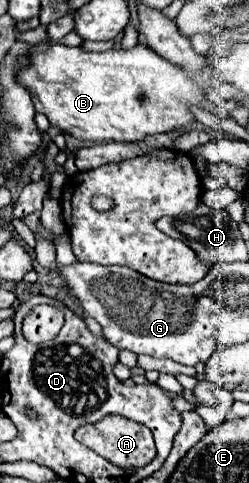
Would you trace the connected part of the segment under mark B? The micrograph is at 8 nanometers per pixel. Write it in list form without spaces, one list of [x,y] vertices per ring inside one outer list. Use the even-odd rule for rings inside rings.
[[[51,42],[49,46],[33,46],[31,50],[33,50],[31,52],[31,64],[21,68],[21,72],[19,72],[21,84],[25,84],[25,88],[29,88],[31,96],[33,96],[35,110],[43,112],[49,118],[51,126],[55,126],[55,128],[59,128],[63,132],[69,132],[71,136],[75,136],[79,140],[91,140],[91,142],[137,142],[137,140],[143,140],[145,136],[149,136],[149,134],[185,130],[195,120],[191,110],[189,110],[189,106],[191,104],[193,106],[203,106],[203,102],[205,102],[205,96],[201,96],[201,88],[197,88],[197,84],[193,84],[193,80],[189,80],[189,76],[185,76],[185,72],[181,72],[173,64],[167,64],[167,60],[161,60],[161,56],[157,56],[151,48],[141,46],[141,44],[137,44],[133,50],[117,48],[117,50],[107,50],[107,52],[85,52],[81,46],[69,48],[69,46],[63,46],[59,42]]]

